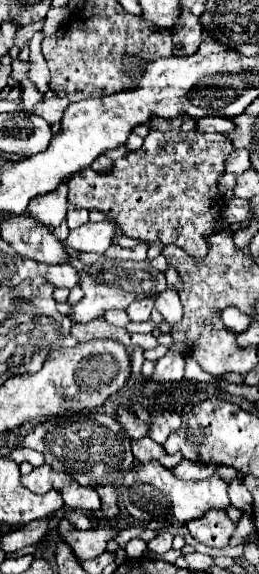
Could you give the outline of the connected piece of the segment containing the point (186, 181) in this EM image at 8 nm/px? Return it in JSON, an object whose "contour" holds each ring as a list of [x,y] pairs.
{"contour":[[[154,115],[150,119],[150,133],[144,137],[142,149],[130,151],[124,159],[116,159],[106,173],[96,173],[90,167],[86,171],[78,171],[74,179],[68,183],[68,201],[76,207],[84,209],[100,209],[116,219],[124,235],[154,243],[160,241],[164,245],[178,245],[188,255],[204,259],[208,255],[206,237],[216,233],[216,223],[222,219],[222,199],[218,193],[218,177],[224,173],[224,161],[234,151],[228,135],[222,133],[198,133],[196,119],[188,115],[178,115],[178,119],[160,119]]]}

